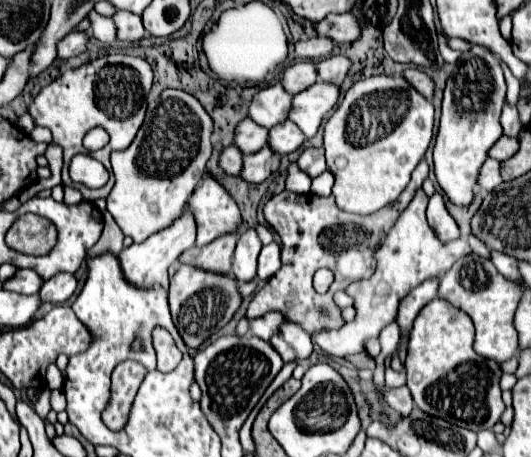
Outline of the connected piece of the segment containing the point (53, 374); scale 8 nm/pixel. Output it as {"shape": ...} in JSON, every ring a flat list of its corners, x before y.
{"shape":[[51,364,51,366,47,368,45,380,47,380,47,386,49,386,51,390,53,390,53,388,59,388,59,390,61,390,61,386,63,386,63,374,61,374,61,370,59,370,55,364]]}

